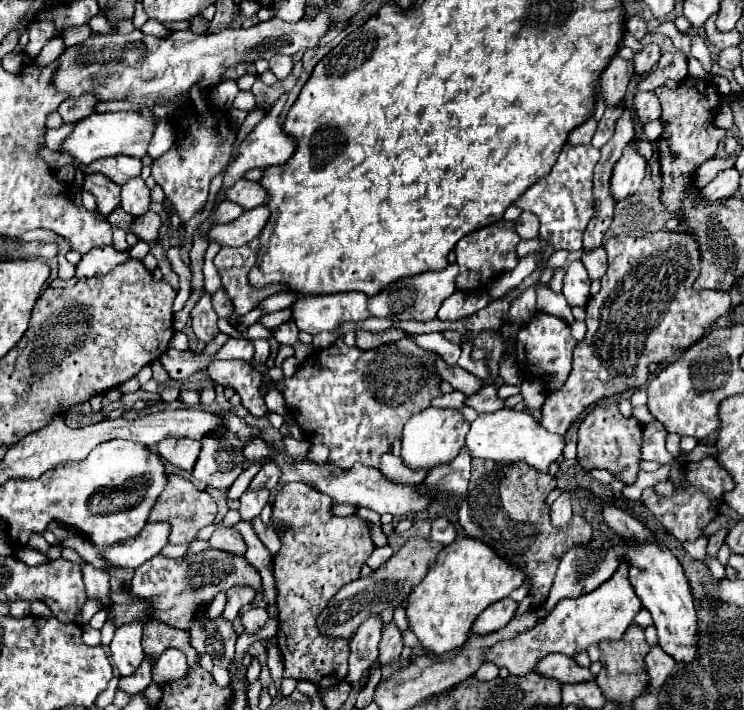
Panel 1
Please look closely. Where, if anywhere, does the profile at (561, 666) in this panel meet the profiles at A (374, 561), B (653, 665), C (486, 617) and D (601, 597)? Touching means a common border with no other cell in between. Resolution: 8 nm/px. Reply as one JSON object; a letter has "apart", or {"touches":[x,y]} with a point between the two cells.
{"A":"apart","B":"apart","C":"apart","D":{"touches":[553,653]}}

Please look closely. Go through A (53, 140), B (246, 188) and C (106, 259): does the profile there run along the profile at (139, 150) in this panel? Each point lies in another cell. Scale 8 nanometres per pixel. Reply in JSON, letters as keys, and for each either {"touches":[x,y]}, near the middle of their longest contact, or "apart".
{"A":{"touches":[68,136]},"B":"apart","C":"apart"}

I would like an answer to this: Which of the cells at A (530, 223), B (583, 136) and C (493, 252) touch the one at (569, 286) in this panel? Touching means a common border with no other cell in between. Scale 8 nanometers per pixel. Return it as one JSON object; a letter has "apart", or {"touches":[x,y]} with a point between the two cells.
{"A":"apart","B":"apart","C":"apart"}

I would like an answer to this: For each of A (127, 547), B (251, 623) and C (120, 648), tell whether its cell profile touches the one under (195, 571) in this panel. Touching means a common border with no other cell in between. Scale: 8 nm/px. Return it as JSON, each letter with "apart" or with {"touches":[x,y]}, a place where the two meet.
{"A":{"touches":[146,560]},"B":"apart","C":{"touches":[130,624]}}

